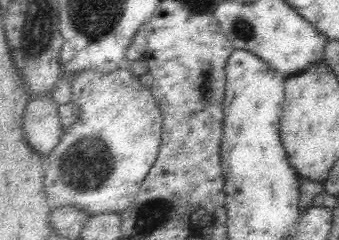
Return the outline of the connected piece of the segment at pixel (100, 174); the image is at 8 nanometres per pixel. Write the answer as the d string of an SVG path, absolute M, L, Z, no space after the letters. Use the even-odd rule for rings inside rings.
M128 63L118 67L116 71L110 71L110 73L104 73L99 69L80 69L74 77L70 78L70 102L78 106L80 109L80 115L78 119L72 124L64 128L63 135L60 137L58 145L47 155L43 161L44 168L44 183L45 190L50 201L55 205L66 205L76 207L85 211L89 216L96 214L102 214L106 212L120 214L132 202L136 199L138 192L140 191L141 183L145 180L148 172L152 169L154 162L156 161L159 147L162 141L162 110L160 109L158 100L153 96L150 88L147 88L142 84L138 77L136 77L130 68L126 66Z

